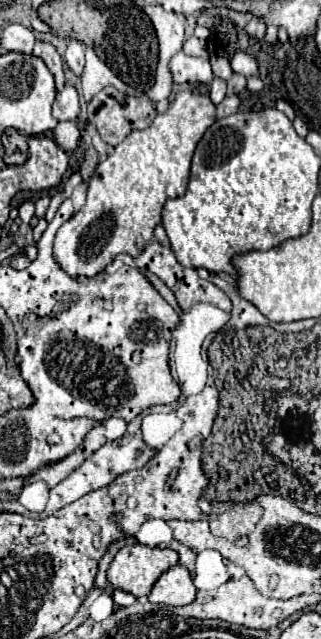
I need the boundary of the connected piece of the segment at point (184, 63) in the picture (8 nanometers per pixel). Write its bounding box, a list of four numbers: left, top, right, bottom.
[170,52,212,84]

